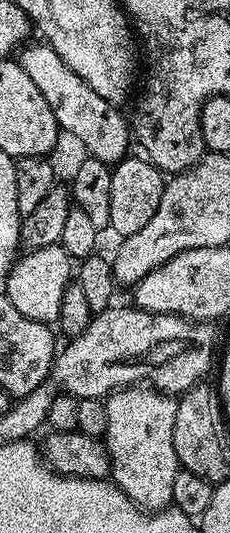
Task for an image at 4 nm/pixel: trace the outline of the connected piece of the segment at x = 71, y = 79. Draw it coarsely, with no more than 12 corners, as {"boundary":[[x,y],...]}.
{"boundary":[[46,41],[17,61],[64,135],[90,157],[128,157],[129,122]]}

